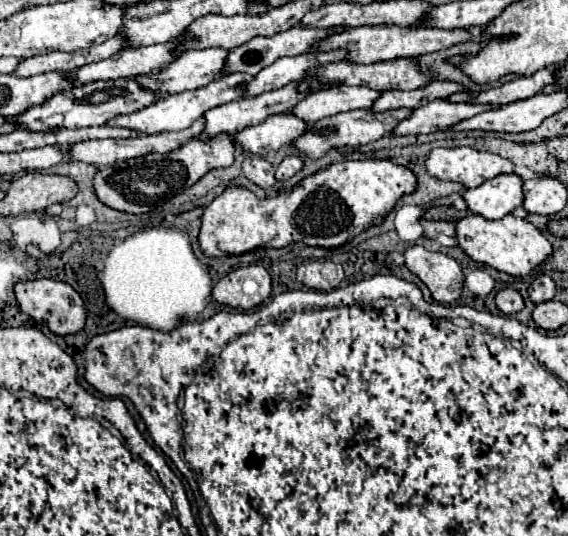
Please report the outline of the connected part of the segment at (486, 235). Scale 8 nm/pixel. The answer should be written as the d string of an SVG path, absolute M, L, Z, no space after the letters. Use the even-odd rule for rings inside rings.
M468 214L466 218L456 222L456 240L458 246L474 260L486 266L492 266L510 276L526 276L538 264L552 256L552 244L544 238L544 234L524 218L516 218L508 214L500 220L486 220L478 214Z

